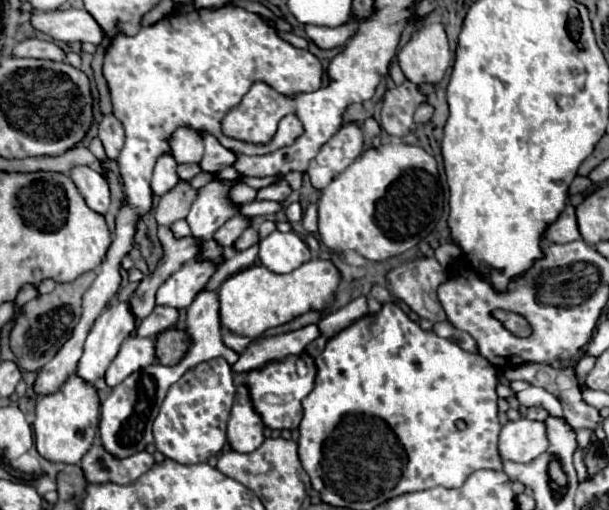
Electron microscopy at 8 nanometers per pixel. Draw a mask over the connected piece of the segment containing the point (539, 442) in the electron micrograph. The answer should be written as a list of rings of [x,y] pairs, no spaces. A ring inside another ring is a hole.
[[[525,417],[509,421],[499,435],[499,455],[515,463],[529,463],[547,449],[545,423]]]

